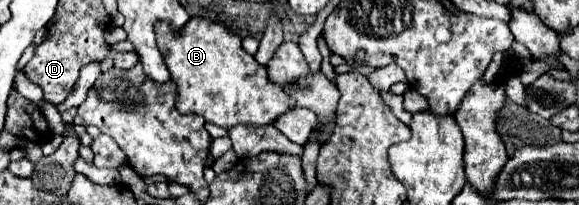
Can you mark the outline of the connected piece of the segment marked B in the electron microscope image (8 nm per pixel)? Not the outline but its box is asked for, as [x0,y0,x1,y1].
[156,17,296,129]

